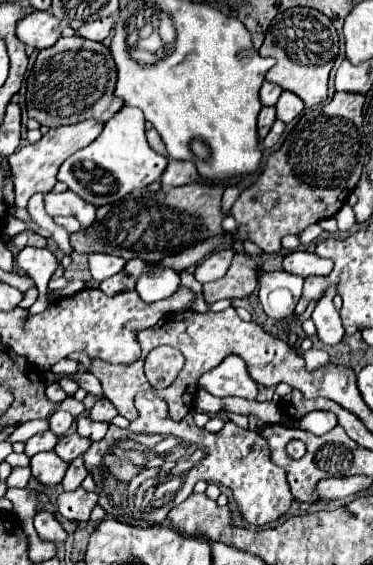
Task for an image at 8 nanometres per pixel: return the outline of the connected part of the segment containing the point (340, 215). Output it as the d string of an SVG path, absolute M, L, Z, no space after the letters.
M343 204L339 212L337 212L334 217L336 218L337 226L340 231L349 230L356 222L352 207L348 204Z

